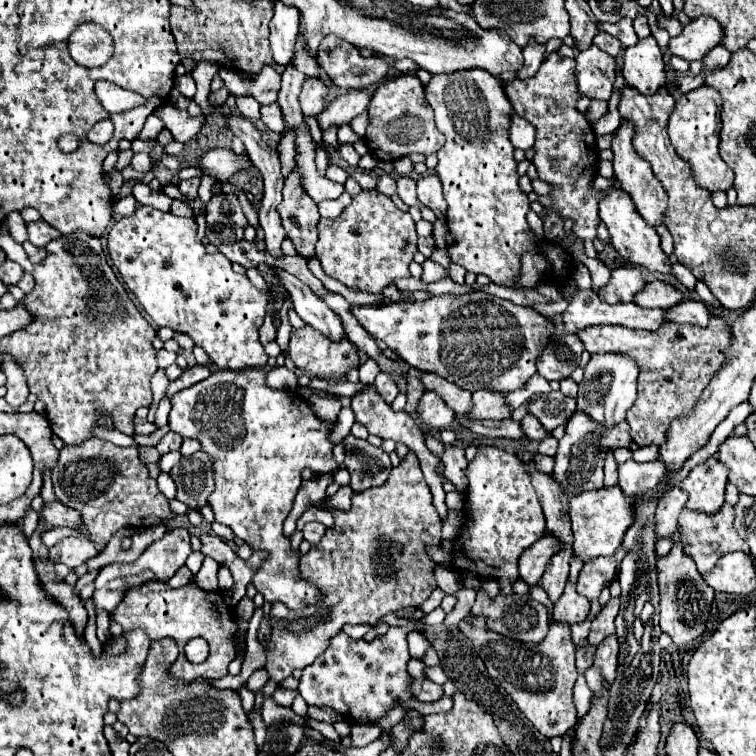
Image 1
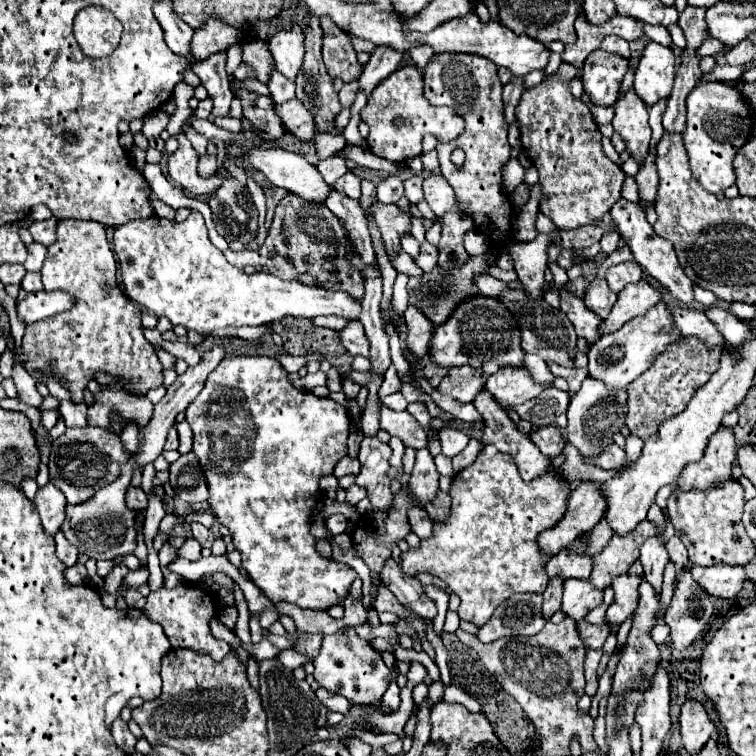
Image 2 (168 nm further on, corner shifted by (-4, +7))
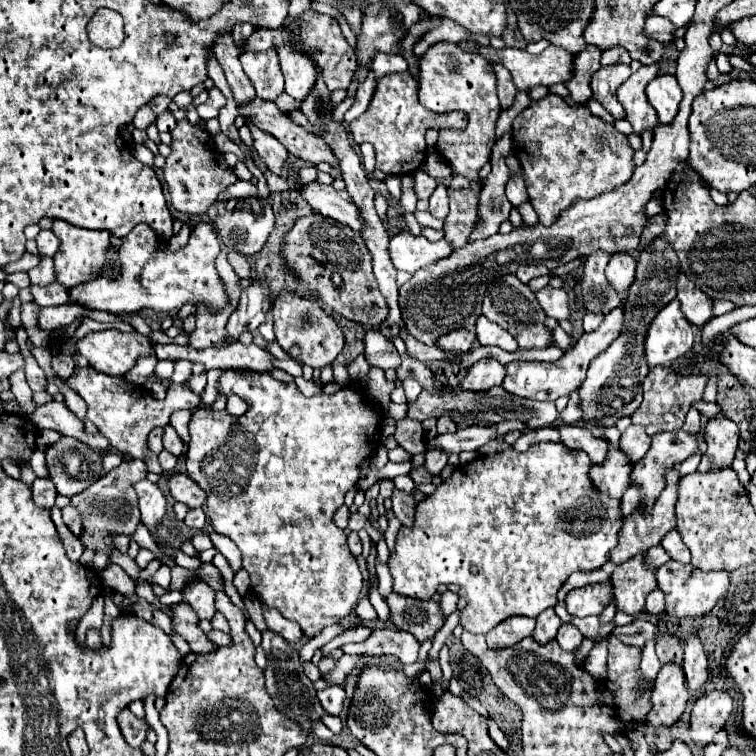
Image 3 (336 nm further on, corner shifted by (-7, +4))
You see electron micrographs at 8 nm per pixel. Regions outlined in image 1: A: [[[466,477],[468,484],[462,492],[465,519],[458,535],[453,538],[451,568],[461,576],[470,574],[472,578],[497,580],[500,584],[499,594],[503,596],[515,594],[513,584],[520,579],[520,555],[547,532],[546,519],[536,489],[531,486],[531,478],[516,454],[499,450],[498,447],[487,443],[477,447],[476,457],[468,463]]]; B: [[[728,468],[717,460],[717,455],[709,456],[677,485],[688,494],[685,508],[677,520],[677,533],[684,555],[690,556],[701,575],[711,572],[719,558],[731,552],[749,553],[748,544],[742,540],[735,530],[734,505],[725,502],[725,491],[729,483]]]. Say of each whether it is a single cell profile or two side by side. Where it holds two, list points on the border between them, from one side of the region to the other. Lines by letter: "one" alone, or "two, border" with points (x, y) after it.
A: one
B: two, border (725, 502), (714, 513), (710, 514), (685, 507)

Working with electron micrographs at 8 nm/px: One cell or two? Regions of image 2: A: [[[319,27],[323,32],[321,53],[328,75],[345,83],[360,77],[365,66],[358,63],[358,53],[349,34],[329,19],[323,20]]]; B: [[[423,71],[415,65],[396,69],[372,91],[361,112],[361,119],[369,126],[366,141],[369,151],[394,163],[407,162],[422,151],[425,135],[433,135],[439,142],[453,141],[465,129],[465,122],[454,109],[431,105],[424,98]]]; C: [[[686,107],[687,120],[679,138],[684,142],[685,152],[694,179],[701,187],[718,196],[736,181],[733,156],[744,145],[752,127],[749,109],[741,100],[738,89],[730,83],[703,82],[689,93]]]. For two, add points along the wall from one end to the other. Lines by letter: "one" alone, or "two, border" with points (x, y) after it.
A: one
B: one
C: one

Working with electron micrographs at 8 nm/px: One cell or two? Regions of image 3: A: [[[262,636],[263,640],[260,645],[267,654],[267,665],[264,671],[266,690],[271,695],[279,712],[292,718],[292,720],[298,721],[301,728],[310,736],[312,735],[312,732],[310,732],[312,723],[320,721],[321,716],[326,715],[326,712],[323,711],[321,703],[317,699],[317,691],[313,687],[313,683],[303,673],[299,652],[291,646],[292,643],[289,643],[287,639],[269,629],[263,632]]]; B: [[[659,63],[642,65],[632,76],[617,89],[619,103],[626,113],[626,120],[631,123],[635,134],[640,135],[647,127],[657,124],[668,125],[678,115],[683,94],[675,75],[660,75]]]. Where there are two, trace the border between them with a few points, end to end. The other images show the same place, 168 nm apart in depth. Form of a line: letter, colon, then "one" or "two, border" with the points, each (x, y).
A: one
B: two, border (660, 75), (657, 75), (645, 87), (645, 95), (656, 112), (658, 122)

